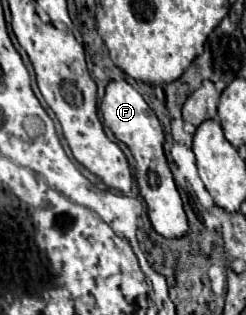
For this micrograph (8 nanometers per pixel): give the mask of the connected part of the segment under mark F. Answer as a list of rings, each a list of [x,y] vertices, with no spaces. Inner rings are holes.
[[[128,81],[108,83],[106,95],[102,101],[102,115],[104,115],[104,123],[112,129],[116,139],[126,143],[126,147],[132,151],[132,155],[136,159],[136,183],[138,183],[140,195],[146,201],[148,217],[152,219],[154,231],[166,239],[182,237],[188,231],[188,221],[186,221],[180,193],[176,189],[172,171],[170,171],[166,155],[164,155],[166,135],[164,135],[162,123],[158,121],[154,111],[146,105],[142,95]]]

